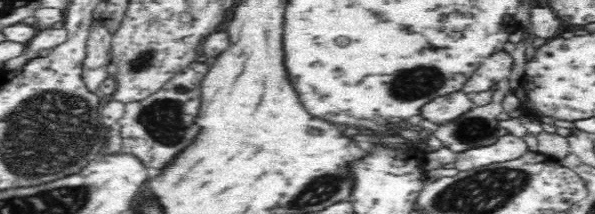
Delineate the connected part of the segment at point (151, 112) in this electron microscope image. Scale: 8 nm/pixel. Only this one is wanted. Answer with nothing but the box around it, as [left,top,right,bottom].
[117,62,209,169]

